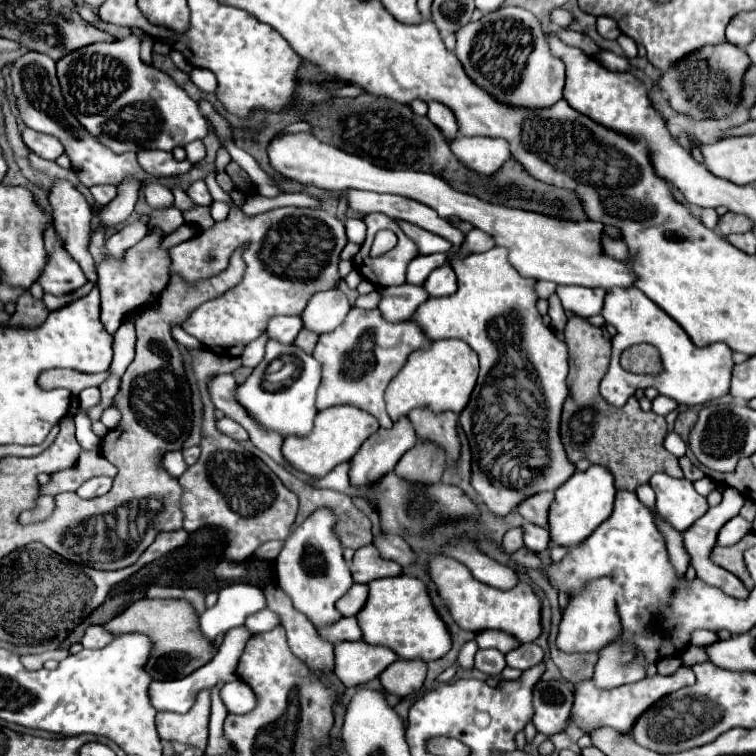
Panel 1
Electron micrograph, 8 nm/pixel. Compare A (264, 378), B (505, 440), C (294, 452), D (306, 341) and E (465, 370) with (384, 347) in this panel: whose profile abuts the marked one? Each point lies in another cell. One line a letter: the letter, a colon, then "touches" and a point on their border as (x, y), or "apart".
A: touches (320, 380)
B: touches (420, 329)
C: touches (357, 407)
D: touches (315, 344)
E: touches (394, 377)

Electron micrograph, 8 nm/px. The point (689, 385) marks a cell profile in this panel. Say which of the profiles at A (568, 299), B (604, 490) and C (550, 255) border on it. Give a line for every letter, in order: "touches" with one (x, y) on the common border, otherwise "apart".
A: touches (603, 302)
B: apart
C: touches (620, 287)

